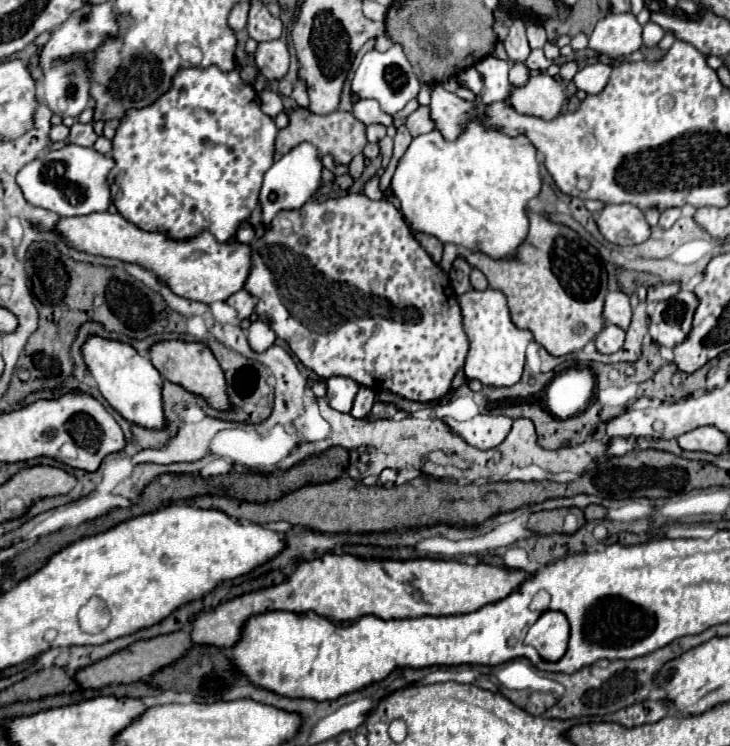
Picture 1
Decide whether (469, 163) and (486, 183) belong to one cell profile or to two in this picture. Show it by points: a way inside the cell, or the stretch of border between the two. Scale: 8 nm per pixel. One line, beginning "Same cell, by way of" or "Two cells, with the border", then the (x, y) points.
Same cell, by way of (481, 172)

